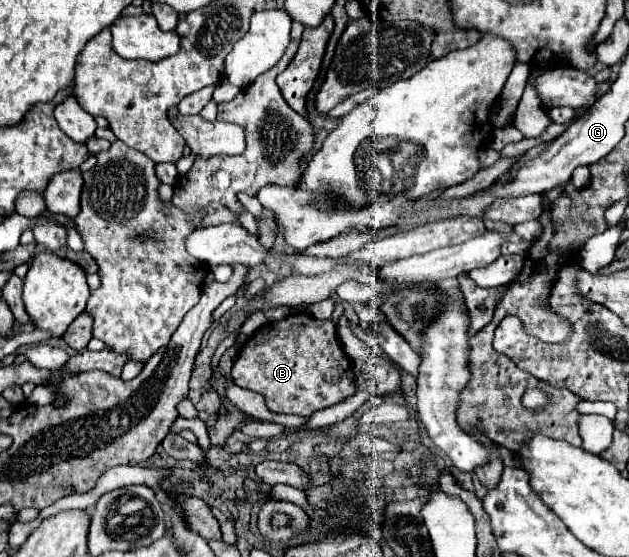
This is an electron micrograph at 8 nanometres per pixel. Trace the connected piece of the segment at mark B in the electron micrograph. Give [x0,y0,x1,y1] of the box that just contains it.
[231,311,355,417]

